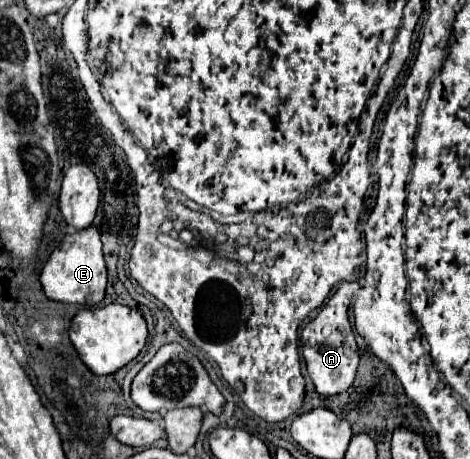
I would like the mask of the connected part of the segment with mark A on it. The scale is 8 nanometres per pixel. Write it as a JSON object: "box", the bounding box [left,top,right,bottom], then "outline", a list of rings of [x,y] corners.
{"box":[302,282,358,396],"outline":[[[342,282],[334,296],[322,306],[318,316],[306,324],[302,330],[302,354],[306,360],[308,374],[322,396],[334,396],[348,390],[354,382],[356,368],[358,368],[358,344],[348,320],[348,308],[352,296],[358,292],[358,282]]]}

